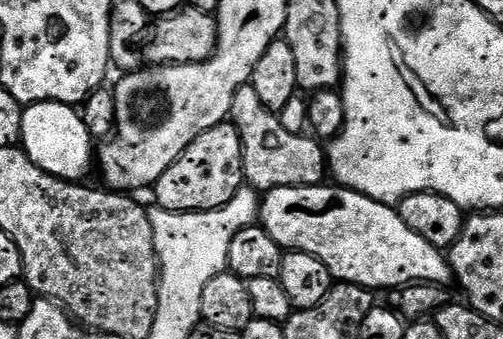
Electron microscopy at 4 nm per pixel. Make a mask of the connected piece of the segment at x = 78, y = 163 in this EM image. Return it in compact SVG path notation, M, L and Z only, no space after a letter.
M52 100L26 105L21 118L21 134L21 147L30 160L57 178L79 182L93 168L93 137L78 107Z

